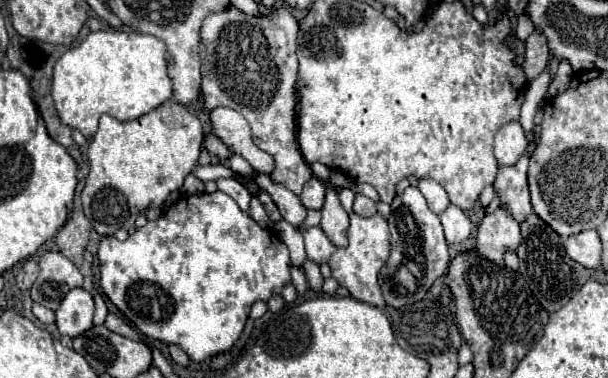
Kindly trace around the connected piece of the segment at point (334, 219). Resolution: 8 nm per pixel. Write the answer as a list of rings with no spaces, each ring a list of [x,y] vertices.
[[[327,189],[325,195],[325,205],[321,209],[321,229],[325,231],[325,235],[331,239],[333,245],[337,247],[345,247],[347,245],[347,227],[349,227],[349,215],[343,211],[337,191],[335,189]]]

